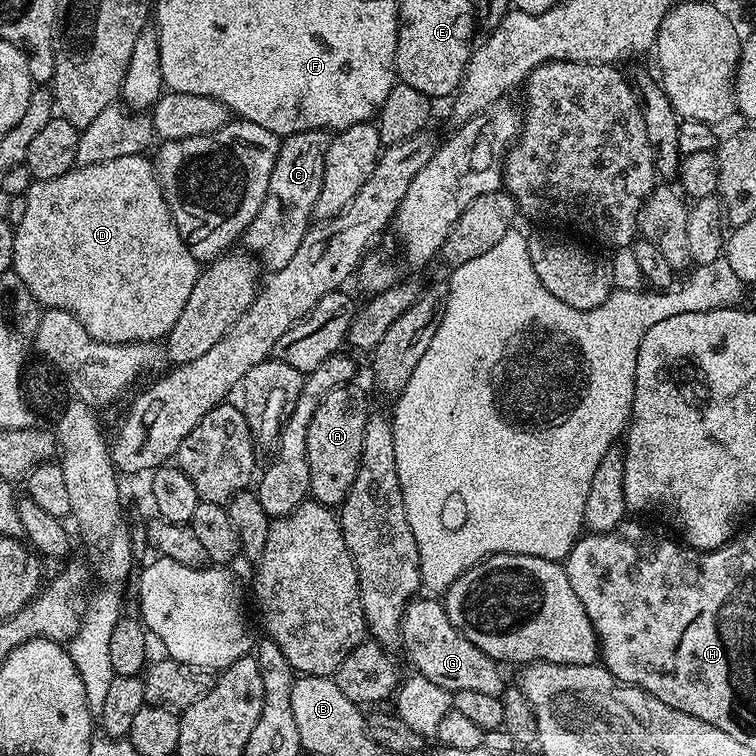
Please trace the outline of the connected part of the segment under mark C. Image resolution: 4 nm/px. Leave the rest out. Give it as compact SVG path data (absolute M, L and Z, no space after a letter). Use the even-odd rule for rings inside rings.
M327 131L296 132L283 137L280 153L270 174L266 198L250 226L245 230L242 244L269 273L277 272L294 258L302 238L314 220L318 190L322 190L324 151L330 139ZM268 267L268 268L267 268Z

